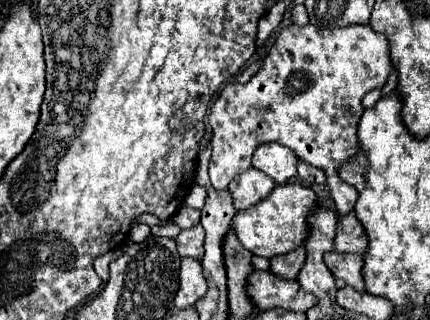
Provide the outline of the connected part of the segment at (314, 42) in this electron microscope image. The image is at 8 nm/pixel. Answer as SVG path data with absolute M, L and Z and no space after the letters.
M293 24L293 26L283 28L283 30L279 32L279 36L277 36L273 48L269 50L269 54L267 54L267 58L265 58L261 70L259 70L247 84L239 84L239 82L227 84L227 86L221 90L221 94L219 94L219 98L215 100L215 104L211 106L209 124L211 124L211 128L213 128L213 138L211 138L213 156L211 156L211 162L209 162L209 176L211 176L213 188L215 188L215 190L227 190L229 182L251 166L251 156L253 156L253 152L255 152L257 146L261 146L261 144L265 144L265 142L279 142L279 144L291 148L299 160L303 160L303 162L307 162L307 164L311 164L311 166L315 166L315 168L321 168L321 170L325 172L325 176L327 176L327 186L329 186L329 190L331 190L331 196L333 196L333 200L335 200L335 206L337 206L339 216L347 216L349 212L353 212L353 204L357 202L357 188L353 188L351 184L345 184L345 182L339 178L339 168L341 168L343 164L347 164L353 156L357 156L357 154L361 152L361 146L359 146L359 140L357 140L357 122L359 122L361 114L365 112L365 108L361 106L361 100L363 100L363 96L365 96L369 90L379 88L379 86L385 84L385 80L387 80L387 76L389 76L389 70L391 70L389 42L387 42L385 36L381 36L379 32L375 34L373 28L371 28L371 24L351 24L351 26L345 26L345 28L325 28L313 26L313 24L295 26L295 24Z

